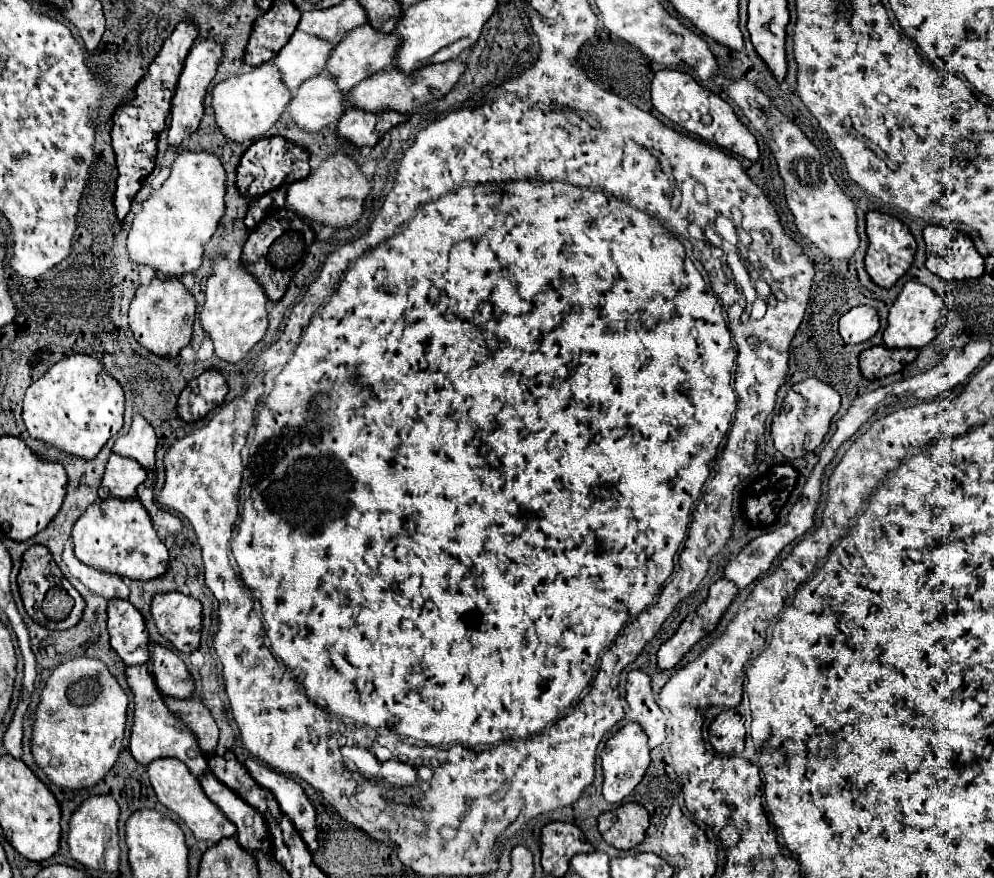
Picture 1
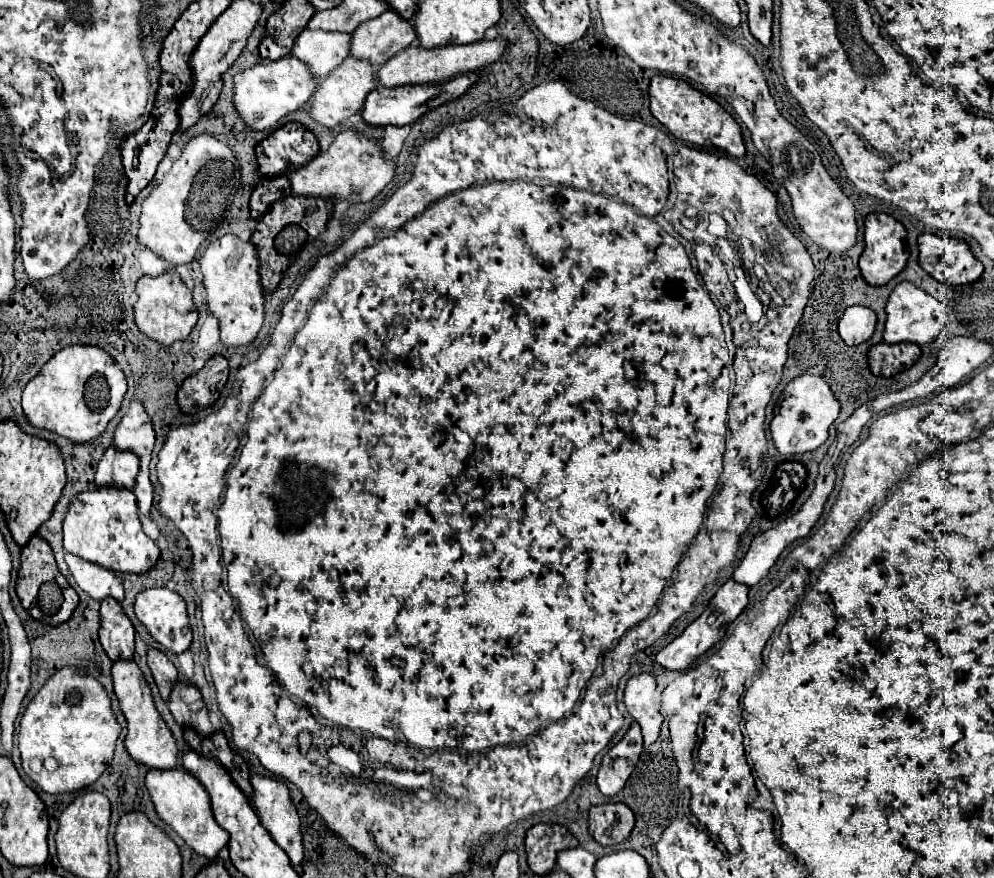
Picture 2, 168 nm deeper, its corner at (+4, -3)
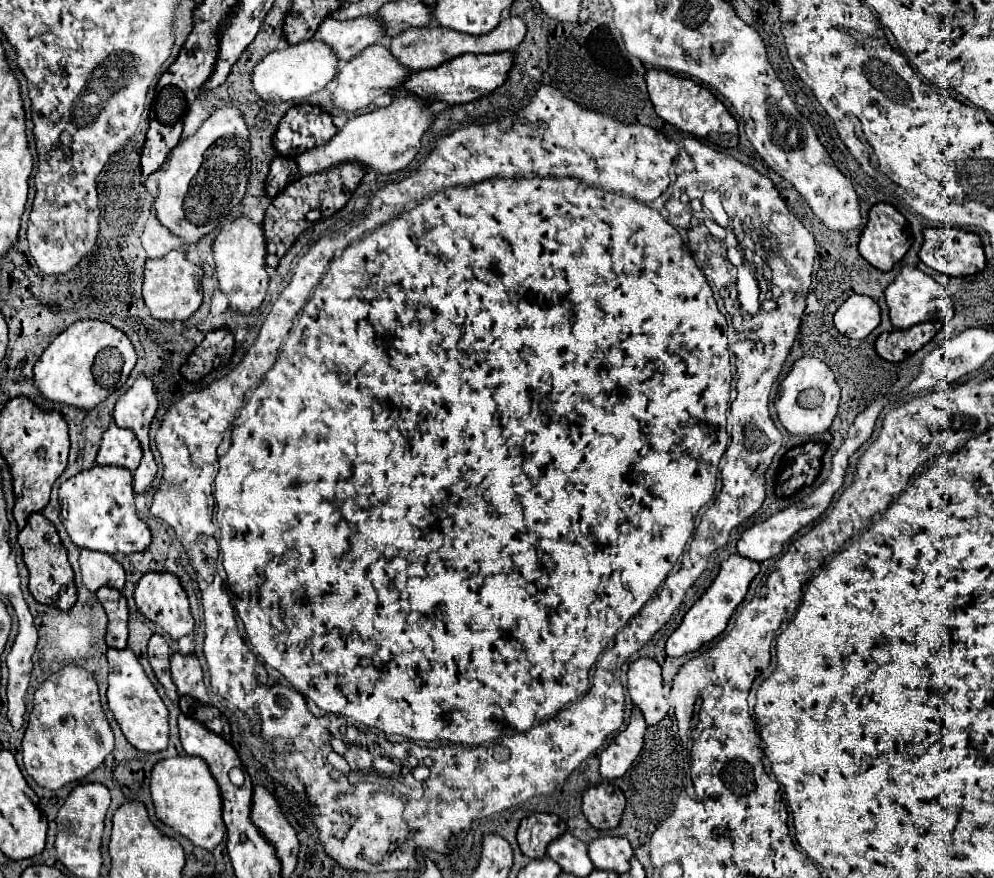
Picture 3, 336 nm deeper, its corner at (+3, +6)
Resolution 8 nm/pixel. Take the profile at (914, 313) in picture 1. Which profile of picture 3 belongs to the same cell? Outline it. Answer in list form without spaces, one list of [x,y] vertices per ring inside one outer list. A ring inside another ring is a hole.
[[[905,265],[901,269],[901,273],[895,277],[895,281],[887,287],[885,293],[887,305],[889,305],[889,315],[891,315],[891,323],[897,329],[909,329],[913,325],[919,323],[927,323],[927,321],[951,321],[955,315],[955,307],[953,301],[949,297],[949,293],[929,275],[925,275],[923,271],[919,271],[917,267]]]

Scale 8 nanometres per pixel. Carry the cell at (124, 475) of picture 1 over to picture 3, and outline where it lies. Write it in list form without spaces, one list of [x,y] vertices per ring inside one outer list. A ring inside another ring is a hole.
[[[111,423],[109,429],[103,433],[97,463],[125,467],[133,471],[137,469],[139,461],[141,461],[141,447],[139,447],[139,439],[135,439],[135,433]]]

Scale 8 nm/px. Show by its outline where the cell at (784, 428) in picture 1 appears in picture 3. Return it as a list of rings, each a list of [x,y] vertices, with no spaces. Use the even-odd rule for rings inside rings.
[[[803,357],[795,361],[787,377],[781,381],[779,397],[775,401],[775,409],[781,425],[791,435],[811,437],[831,427],[833,417],[837,415],[837,407],[839,407],[839,385],[833,377],[833,371],[815,357]]]

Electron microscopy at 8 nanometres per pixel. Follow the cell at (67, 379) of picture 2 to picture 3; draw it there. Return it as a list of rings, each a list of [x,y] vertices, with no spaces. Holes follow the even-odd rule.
[[[87,319],[67,327],[43,351],[33,367],[33,381],[47,401],[91,411],[127,381],[135,361],[137,355],[123,331],[111,327],[109,323]]]

